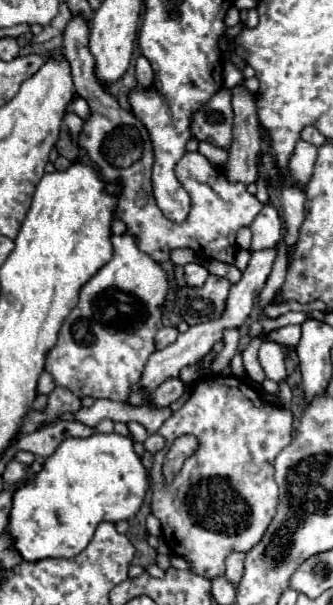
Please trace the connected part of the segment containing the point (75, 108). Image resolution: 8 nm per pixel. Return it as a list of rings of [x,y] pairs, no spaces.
[[[77,98],[77,100],[73,100],[71,104],[69,104],[69,108],[67,108],[69,112],[75,112],[81,120],[87,120],[89,116],[91,116],[91,108],[89,108],[89,104],[83,100],[83,98]]]

